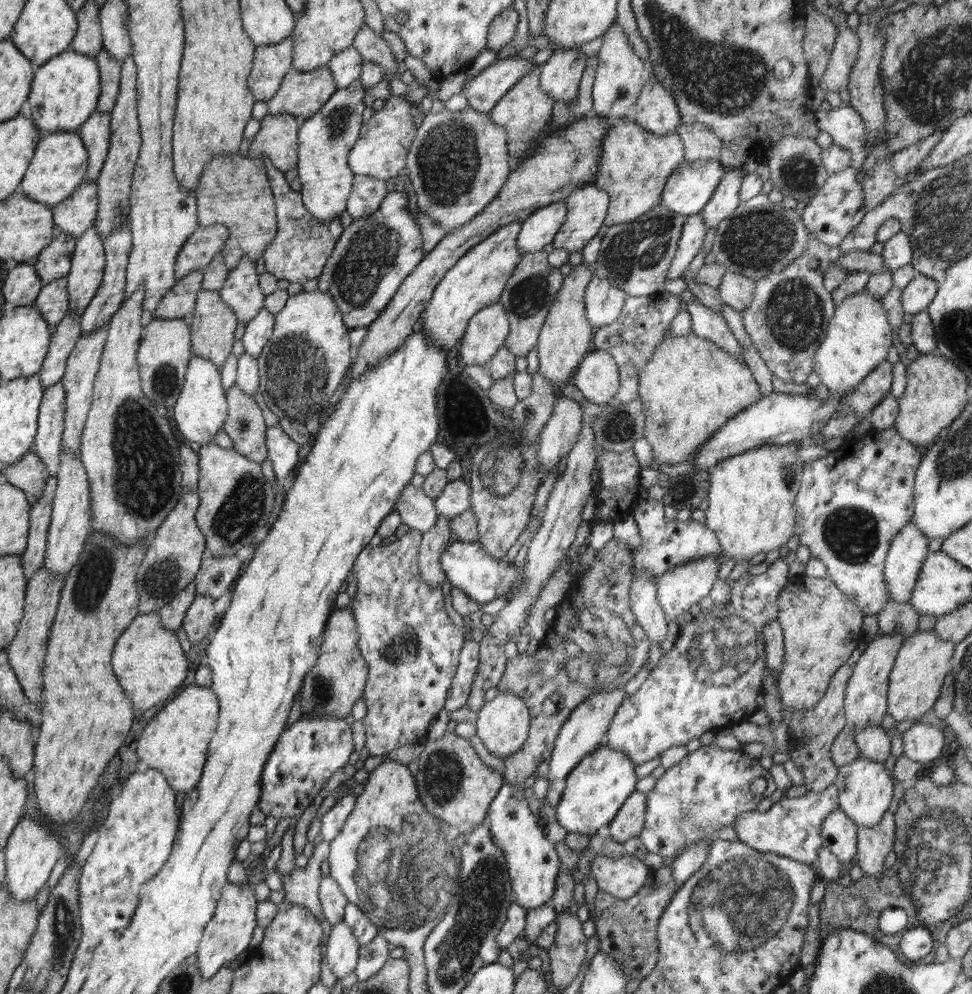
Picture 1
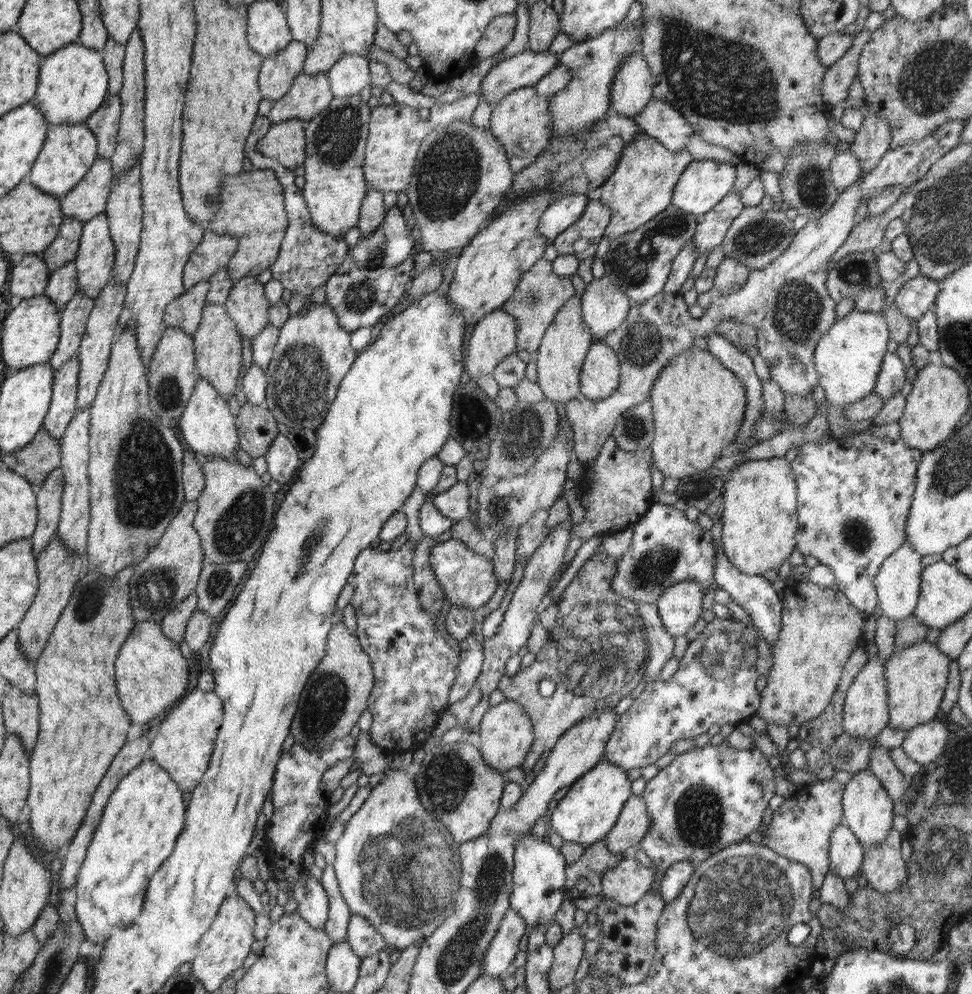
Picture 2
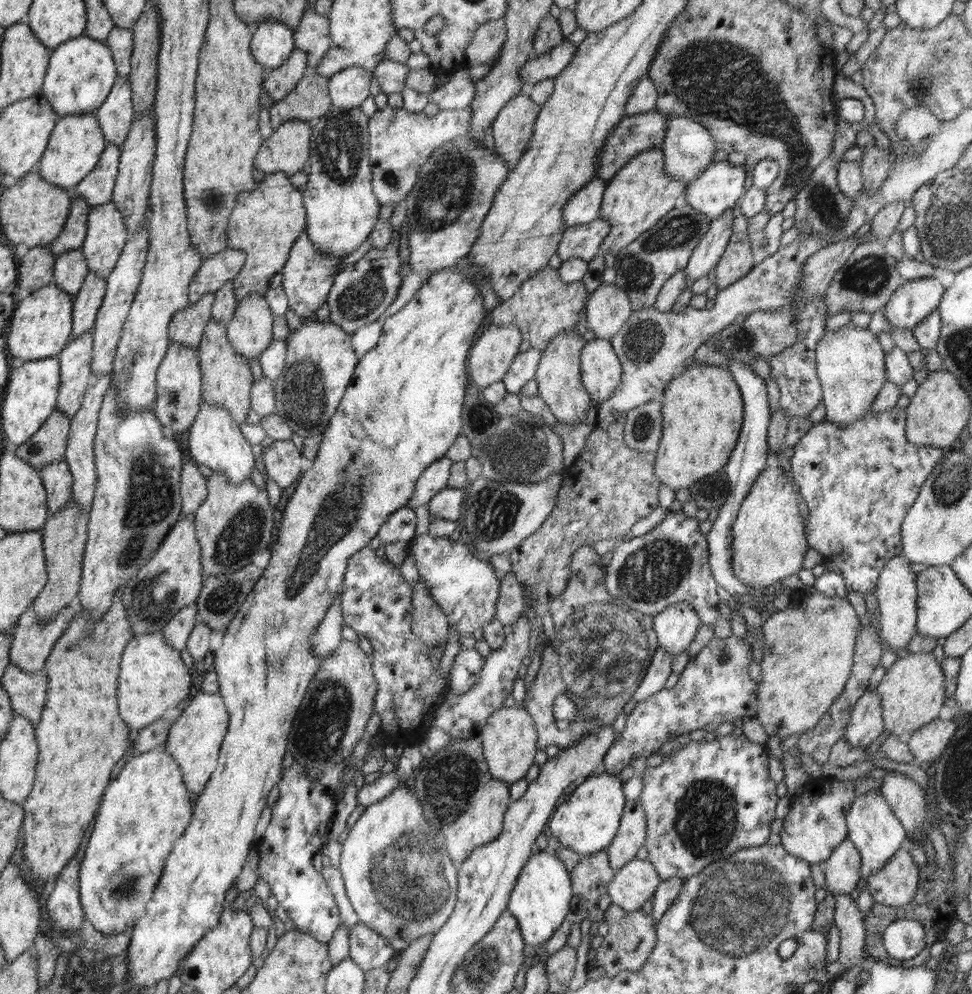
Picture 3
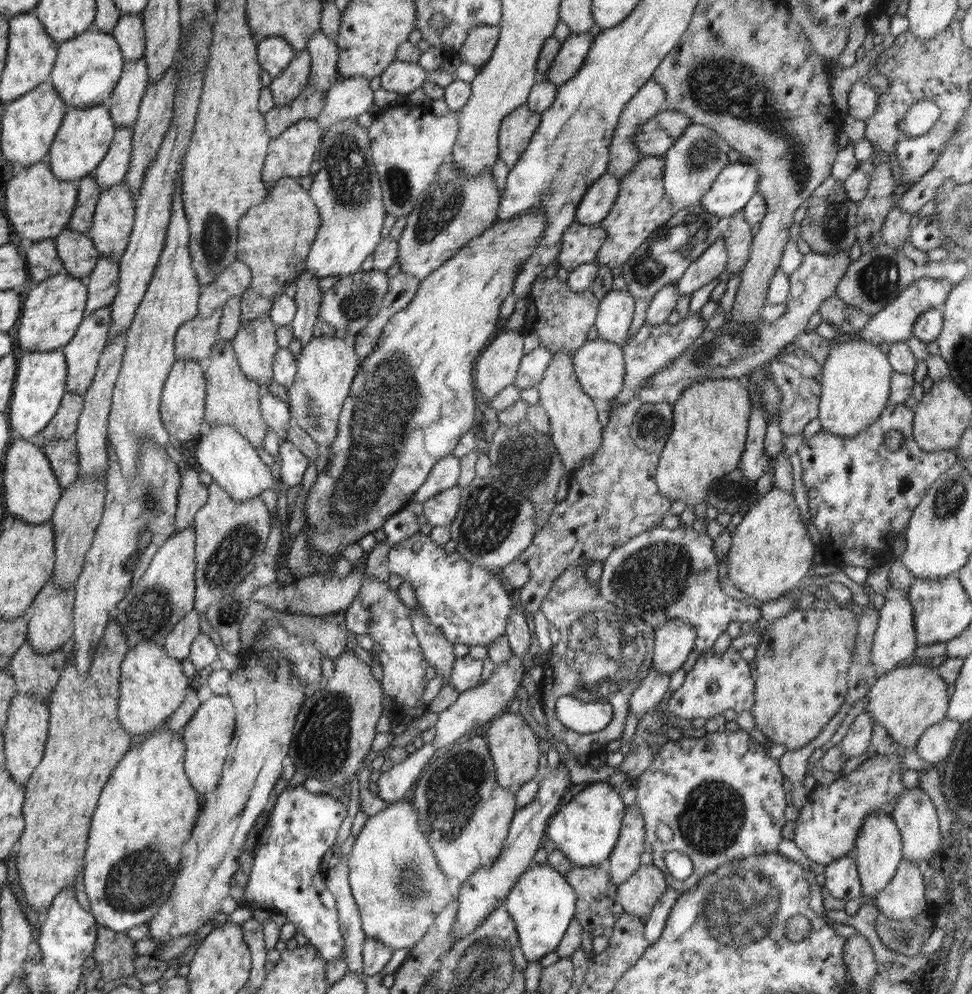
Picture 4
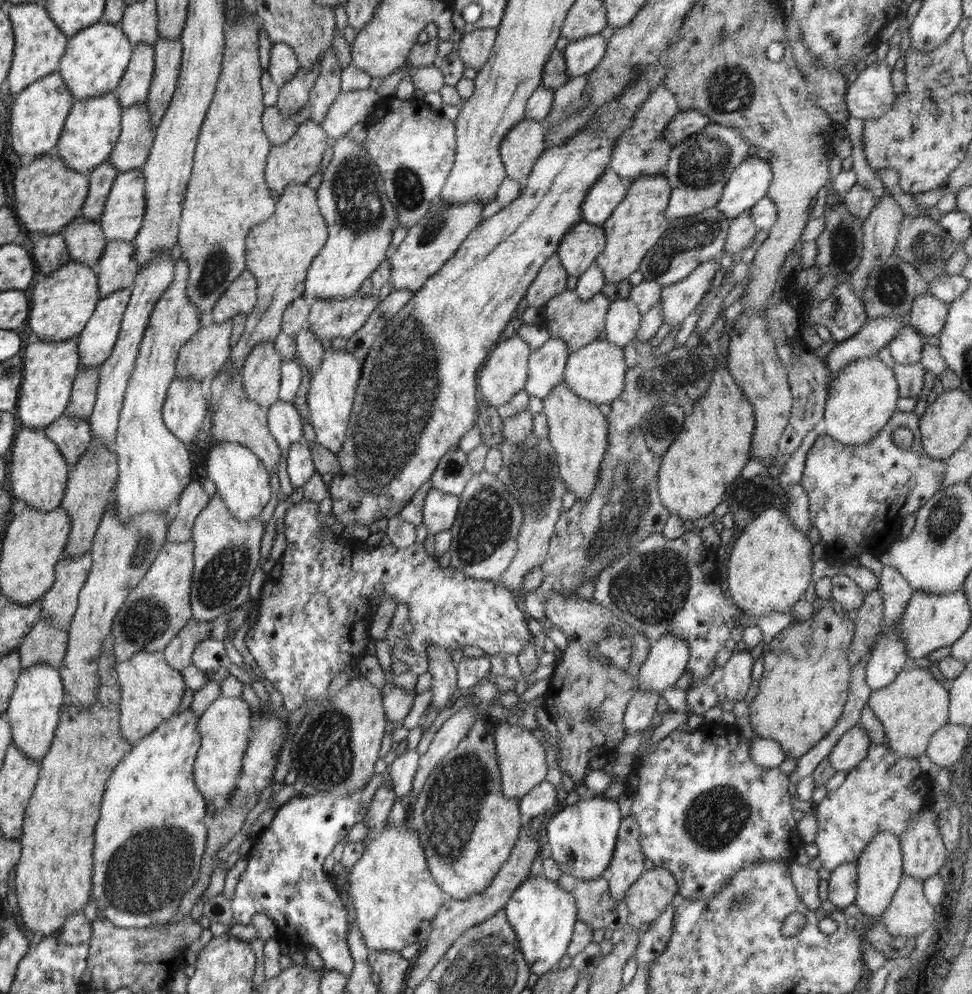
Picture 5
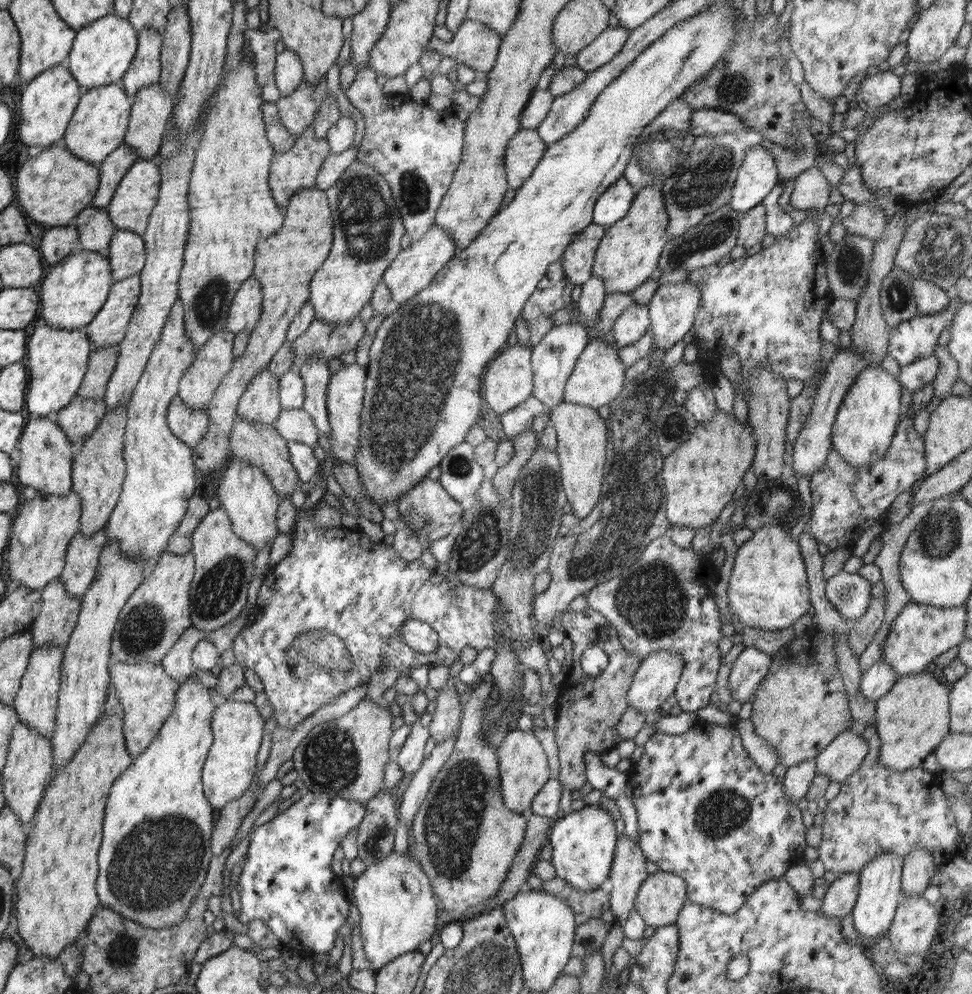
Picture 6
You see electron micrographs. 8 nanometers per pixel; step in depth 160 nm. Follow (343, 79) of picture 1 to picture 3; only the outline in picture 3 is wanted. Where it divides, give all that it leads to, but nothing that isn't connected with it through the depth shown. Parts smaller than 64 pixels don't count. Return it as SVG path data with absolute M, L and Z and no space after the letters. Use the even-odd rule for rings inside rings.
M350 66L329 76L329 95L334 107L360 107L360 104L370 96L369 86L371 72L362 67Z

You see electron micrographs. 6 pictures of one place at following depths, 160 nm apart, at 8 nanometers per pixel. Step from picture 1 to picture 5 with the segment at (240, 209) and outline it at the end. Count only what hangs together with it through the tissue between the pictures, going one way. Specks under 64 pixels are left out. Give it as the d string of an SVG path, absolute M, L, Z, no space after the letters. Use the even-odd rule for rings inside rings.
M289 182L284 190L277 196L276 212L257 225L251 226L247 232L246 243L246 270L250 271L257 282L257 299L254 308L247 316L242 336L238 342L231 348L231 353L226 364L228 364L229 373L231 375L240 375L247 354L262 341L274 342L276 335L281 331L281 320L286 305L292 300L302 296L305 288L305 278L310 264L314 262L318 251L327 241L327 224L317 205L317 194L314 188L310 188L307 184Z

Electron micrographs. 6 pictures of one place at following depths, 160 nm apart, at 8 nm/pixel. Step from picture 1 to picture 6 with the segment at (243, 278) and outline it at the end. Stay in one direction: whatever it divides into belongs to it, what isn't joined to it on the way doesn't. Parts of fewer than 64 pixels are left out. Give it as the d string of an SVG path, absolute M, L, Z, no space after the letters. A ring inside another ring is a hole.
M268 368L255 374L240 397L237 414L248 422L275 426L283 409L279 403L279 380Z

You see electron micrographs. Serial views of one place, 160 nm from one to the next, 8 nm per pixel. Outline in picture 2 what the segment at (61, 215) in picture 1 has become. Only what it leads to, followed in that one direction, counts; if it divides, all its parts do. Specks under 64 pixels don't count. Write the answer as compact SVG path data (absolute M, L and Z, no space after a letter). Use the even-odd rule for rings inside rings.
M97 158L88 172L81 178L76 186L66 193L61 201L61 211L64 217L77 218L82 223L94 218L106 210L107 198L111 192L111 161L110 159Z

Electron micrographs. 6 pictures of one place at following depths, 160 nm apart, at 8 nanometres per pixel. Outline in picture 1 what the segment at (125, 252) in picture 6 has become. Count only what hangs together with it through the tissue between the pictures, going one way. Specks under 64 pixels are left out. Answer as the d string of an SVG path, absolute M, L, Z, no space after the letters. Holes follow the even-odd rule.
M68 312L55 327L56 330L51 333L48 352L41 369L37 372L44 389L61 382L67 358L81 337L81 315Z

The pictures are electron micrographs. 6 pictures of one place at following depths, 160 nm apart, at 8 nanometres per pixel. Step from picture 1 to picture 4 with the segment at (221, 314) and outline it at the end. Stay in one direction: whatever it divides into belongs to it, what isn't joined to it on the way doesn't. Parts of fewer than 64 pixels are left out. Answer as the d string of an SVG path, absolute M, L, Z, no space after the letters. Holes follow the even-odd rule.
M231 341L214 343L211 355L203 363L205 374L205 416L204 424L226 423L245 436L254 447L262 447L262 440L268 432L268 425L262 418L259 407L262 394L257 382L251 381L239 367Z

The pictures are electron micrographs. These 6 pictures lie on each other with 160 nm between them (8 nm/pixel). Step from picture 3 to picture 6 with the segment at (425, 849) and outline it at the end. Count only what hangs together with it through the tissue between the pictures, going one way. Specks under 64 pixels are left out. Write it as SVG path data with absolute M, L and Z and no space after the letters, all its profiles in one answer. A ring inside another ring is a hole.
M392 851L386 855L386 858L378 859L370 863L366 870L355 878L356 884L353 890L355 904L360 912L360 930L362 934L362 946L366 959L370 963L370 970L378 972L382 967L396 960L402 954L417 951L419 946L430 939L434 939L436 931L436 915L441 911L438 900L433 890L431 882L421 869L420 863L414 858L414 853L397 853ZM405 876L414 876L414 880L420 884L418 892L410 892L406 886Z

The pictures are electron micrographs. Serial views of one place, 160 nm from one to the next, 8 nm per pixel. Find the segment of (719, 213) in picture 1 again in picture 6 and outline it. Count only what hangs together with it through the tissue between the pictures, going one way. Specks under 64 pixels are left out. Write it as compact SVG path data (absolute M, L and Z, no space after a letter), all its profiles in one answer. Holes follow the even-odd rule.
M683 281L665 283L657 288L649 302L650 332L653 334L654 348L666 351L678 341L682 341L686 333L693 328L693 322L700 306L701 290L698 283Z

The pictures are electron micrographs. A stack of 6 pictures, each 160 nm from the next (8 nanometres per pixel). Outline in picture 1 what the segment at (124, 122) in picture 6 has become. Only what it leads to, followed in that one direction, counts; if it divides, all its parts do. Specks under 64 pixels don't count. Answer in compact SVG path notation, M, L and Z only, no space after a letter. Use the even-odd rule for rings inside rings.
M77 132L49 133L35 146L34 156L19 184L18 190L30 200L55 207L65 201L85 180L88 153Z

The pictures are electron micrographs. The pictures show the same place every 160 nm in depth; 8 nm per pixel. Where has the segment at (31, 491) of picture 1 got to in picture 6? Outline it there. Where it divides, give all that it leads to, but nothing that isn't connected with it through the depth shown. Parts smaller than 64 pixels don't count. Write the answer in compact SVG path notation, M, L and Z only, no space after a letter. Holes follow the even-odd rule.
M119 344L92 348L82 384L77 390L77 395L82 398L98 400L103 398L107 382L114 372L118 358Z

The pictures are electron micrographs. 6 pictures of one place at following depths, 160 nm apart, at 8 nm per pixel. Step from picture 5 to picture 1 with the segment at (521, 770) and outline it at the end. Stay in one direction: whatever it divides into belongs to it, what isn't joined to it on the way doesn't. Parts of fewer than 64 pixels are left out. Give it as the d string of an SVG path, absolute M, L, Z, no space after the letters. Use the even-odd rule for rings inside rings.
M498 692L490 701L477 712L475 723L477 736L484 743L488 753L504 758L518 753L526 744L529 735L530 713L526 703L518 696L509 692Z

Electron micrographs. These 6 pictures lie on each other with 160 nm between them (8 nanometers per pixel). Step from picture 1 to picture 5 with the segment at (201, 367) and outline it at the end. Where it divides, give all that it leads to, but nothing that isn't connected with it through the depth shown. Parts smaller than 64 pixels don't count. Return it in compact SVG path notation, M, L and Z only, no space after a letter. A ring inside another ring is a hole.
M216 441L206 452L208 479L216 485L217 493L238 522L258 520L271 497L270 476L256 455L245 446L233 442Z

